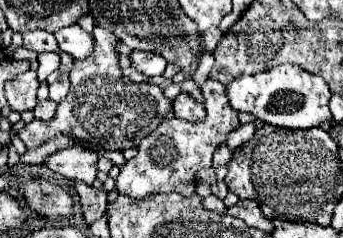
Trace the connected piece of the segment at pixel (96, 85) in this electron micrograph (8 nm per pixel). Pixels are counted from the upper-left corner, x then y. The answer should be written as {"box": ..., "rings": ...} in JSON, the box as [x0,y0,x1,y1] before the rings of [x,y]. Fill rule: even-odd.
{"box":[18,26,174,150],"rings":[[[96,26],[94,32],[96,50],[82,62],[74,62],[70,72],[70,92],[58,104],[56,116],[42,124],[42,120],[32,120],[26,124],[18,136],[28,150],[42,146],[42,136],[52,138],[54,134],[68,134],[74,140],[86,144],[92,150],[126,150],[136,148],[144,136],[158,128],[158,124],[166,118],[174,118],[172,100],[168,100],[162,88],[148,82],[132,82],[124,78],[116,46],[120,40],[102,26]]]}

